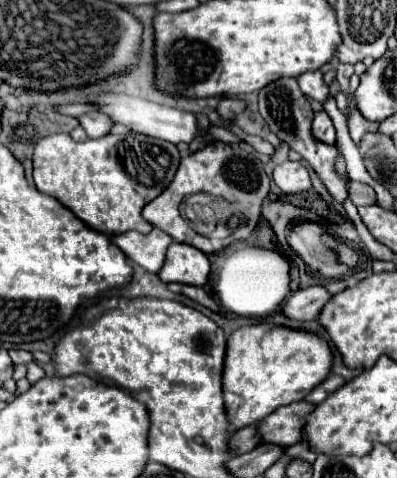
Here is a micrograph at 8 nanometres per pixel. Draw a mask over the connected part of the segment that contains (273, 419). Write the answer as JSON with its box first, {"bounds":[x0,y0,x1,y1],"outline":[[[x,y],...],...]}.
{"bounds":[257,401,313,447],"outline":[[[297,401],[285,407],[279,407],[269,417],[257,423],[257,433],[261,443],[273,443],[279,447],[289,447],[301,441],[301,431],[305,417],[313,411],[313,405],[307,401]]]}

